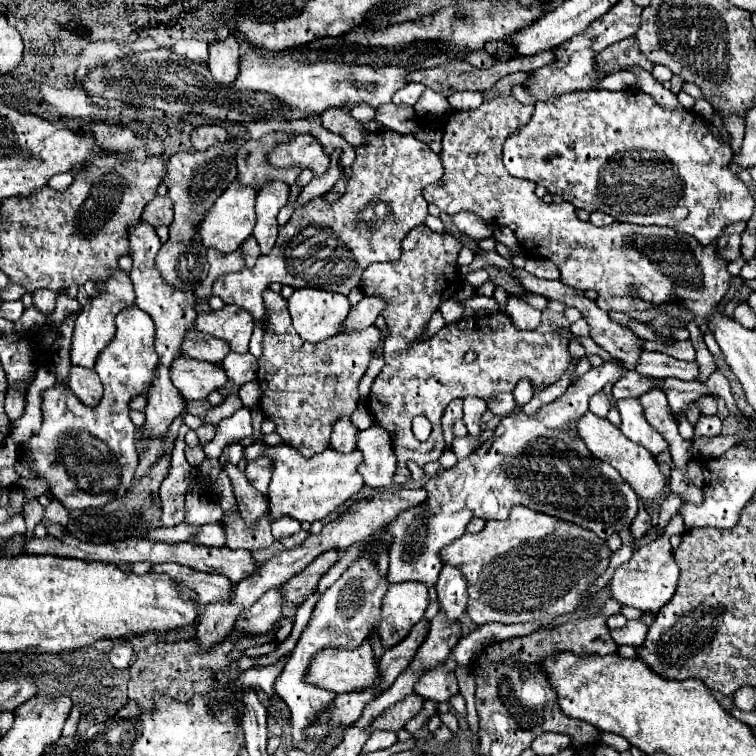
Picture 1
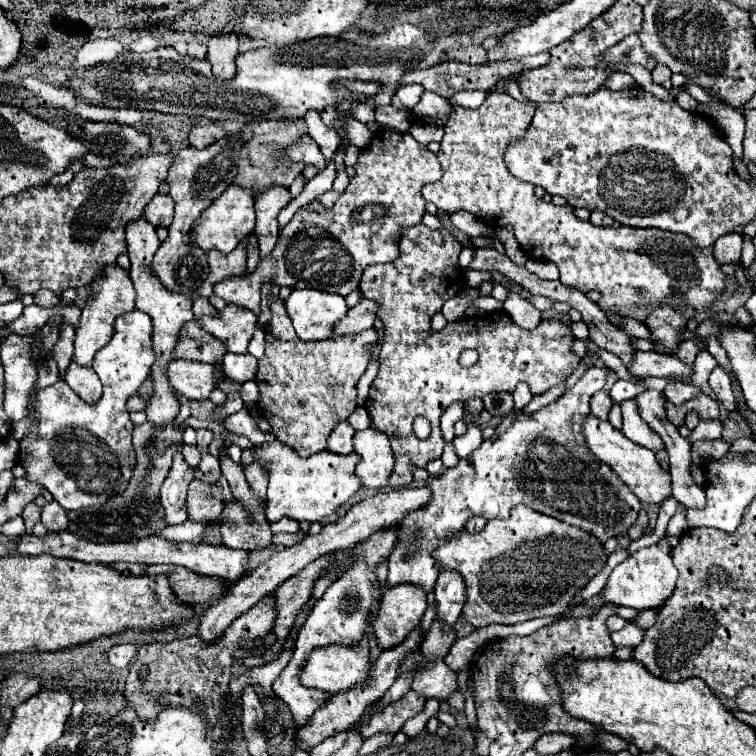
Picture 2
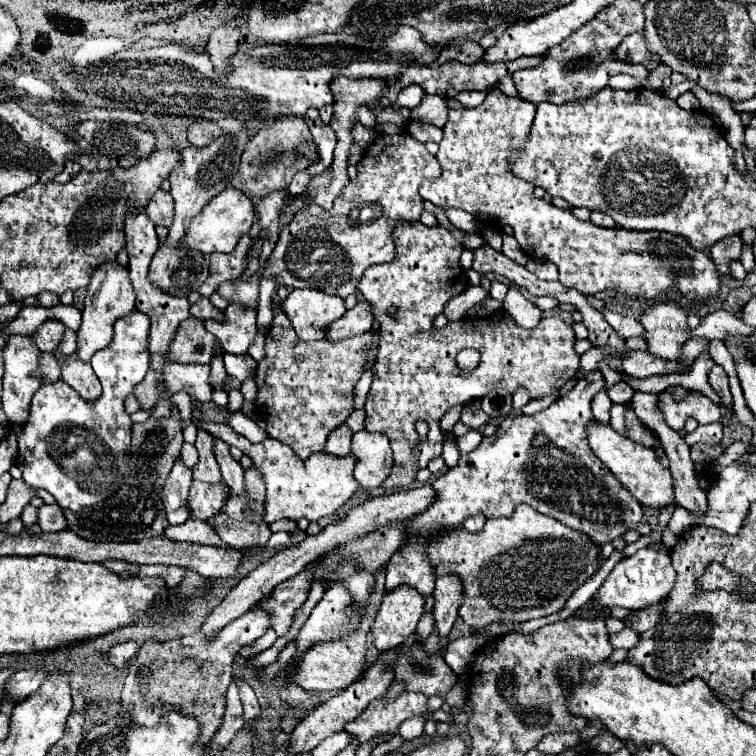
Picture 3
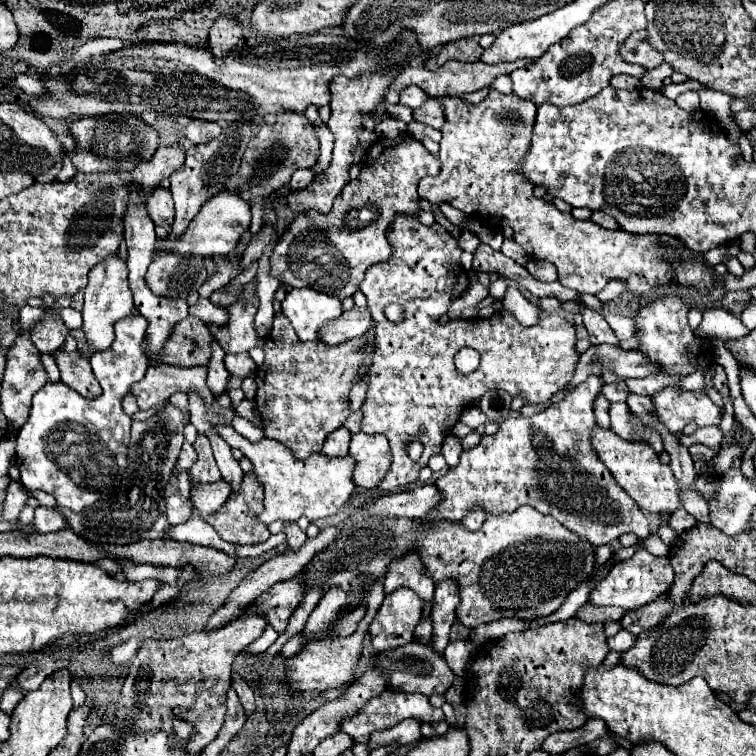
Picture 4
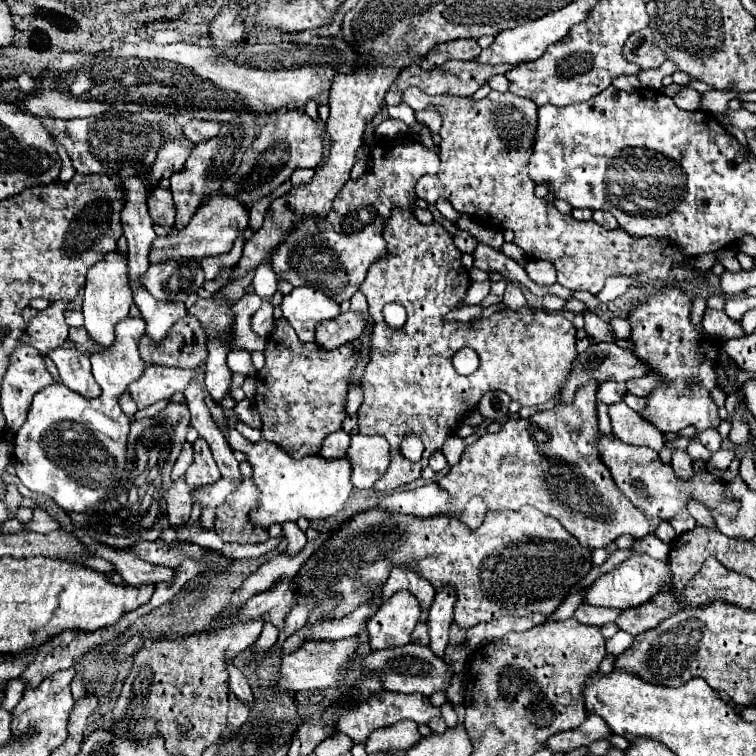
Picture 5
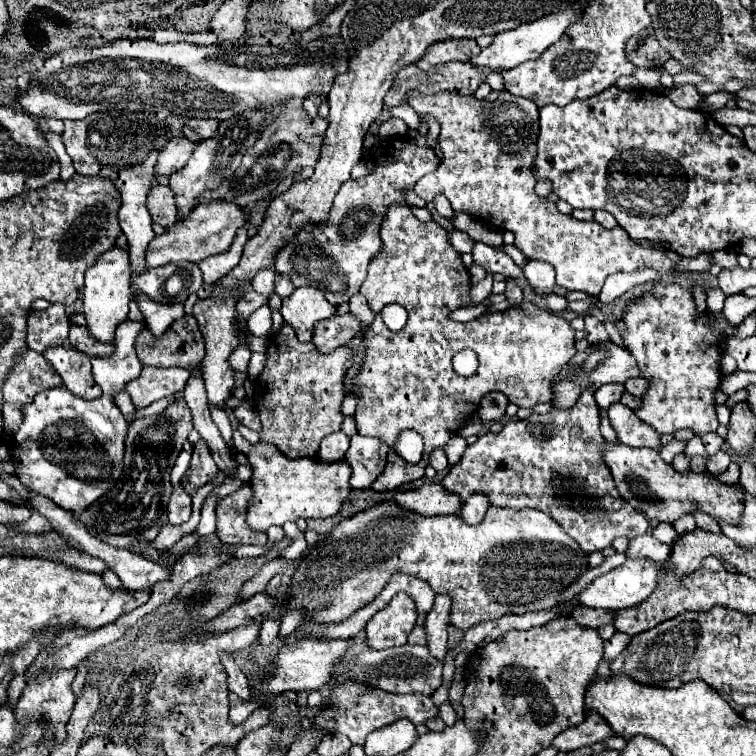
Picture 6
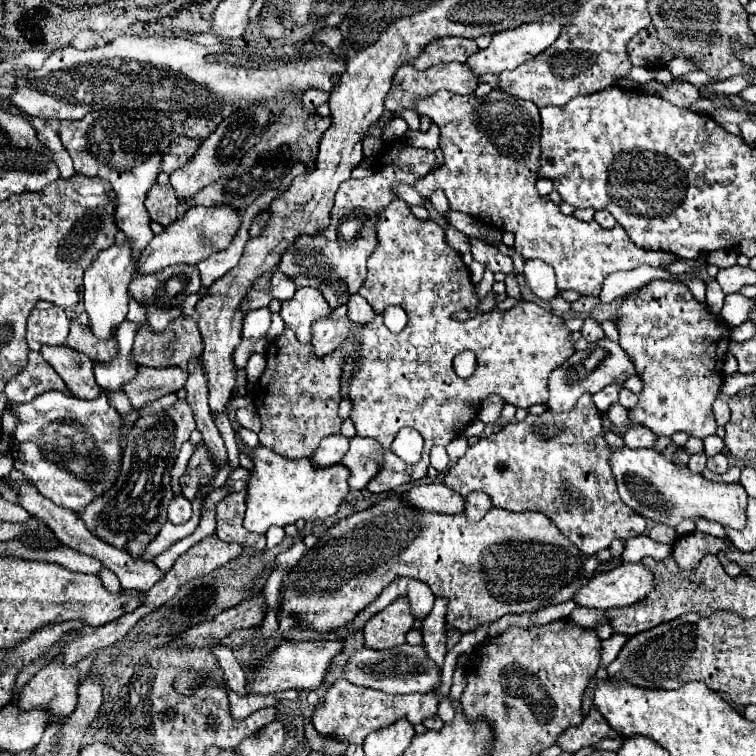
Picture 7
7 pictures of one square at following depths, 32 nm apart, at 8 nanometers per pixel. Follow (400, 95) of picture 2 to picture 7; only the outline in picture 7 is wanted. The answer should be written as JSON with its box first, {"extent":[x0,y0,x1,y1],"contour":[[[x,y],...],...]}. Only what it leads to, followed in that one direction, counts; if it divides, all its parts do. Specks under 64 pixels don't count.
{"extent":[414,90,678,296],"contour":[[[440,90],[434,96],[428,96],[424,100],[416,100],[418,114],[430,116],[440,126],[440,148],[444,152],[444,164],[430,172],[428,176],[420,178],[414,188],[424,198],[430,200],[430,196],[440,188],[444,190],[450,208],[456,212],[470,214],[482,224],[494,226],[498,230],[512,232],[516,236],[514,248],[526,258],[526,260],[544,260],[556,270],[556,280],[560,290],[576,290],[584,296],[598,296],[602,282],[608,274],[618,270],[634,270],[640,264],[648,264],[654,268],[668,270],[672,260],[678,260],[678,256],[672,256],[668,252],[652,252],[644,248],[636,248],[632,240],[628,240],[628,234],[618,224],[610,230],[602,228],[598,222],[582,222],[574,216],[564,216],[560,208],[550,200],[542,198],[534,184],[538,180],[538,156],[540,156],[540,114],[538,106],[520,100],[516,96],[508,96],[506,92],[492,90],[484,98],[476,98],[474,94],[458,96],[448,90]]]}

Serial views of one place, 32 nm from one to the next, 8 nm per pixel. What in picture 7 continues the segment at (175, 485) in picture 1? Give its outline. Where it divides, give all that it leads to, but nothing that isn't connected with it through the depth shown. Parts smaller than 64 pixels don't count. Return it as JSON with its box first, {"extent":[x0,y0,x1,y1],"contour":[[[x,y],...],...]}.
{"extent":[168,494,192,524],"contour":[[[176,494],[168,506],[168,520],[172,524],[184,524],[192,516],[190,500],[184,494]]]}

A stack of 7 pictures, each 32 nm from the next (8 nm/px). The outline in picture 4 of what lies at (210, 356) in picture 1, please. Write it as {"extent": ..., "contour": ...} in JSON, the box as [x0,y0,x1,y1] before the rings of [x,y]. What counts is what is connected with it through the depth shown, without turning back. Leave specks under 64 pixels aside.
{"extent":[160,316,214,366],"contour":[[[194,316],[184,318],[172,330],[164,352],[160,352],[160,360],[178,366],[204,366],[208,364],[208,356],[212,356],[212,340],[214,336],[200,320]]]}

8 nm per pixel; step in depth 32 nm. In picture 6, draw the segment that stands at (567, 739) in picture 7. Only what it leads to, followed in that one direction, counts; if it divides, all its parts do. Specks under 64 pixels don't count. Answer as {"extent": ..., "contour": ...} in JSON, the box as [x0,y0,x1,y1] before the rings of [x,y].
{"extent":[550,712,614,752],"contour":[[[588,712],[586,720],[580,726],[568,728],[568,732],[560,732],[560,736],[556,736],[556,740],[552,740],[550,746],[556,750],[562,750],[562,752],[572,752],[582,746],[602,742],[608,736],[614,736],[614,732],[612,732],[612,728],[608,728],[606,720],[602,716],[598,716],[596,712]]]}

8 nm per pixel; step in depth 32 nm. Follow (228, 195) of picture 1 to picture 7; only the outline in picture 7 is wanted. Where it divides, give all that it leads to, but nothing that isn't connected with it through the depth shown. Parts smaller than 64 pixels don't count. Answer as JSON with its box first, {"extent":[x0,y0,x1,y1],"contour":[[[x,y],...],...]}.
{"extent":[138,206,240,274],"contour":[[[192,206],[186,214],[182,214],[174,224],[166,226],[162,234],[154,236],[150,244],[144,248],[138,272],[150,274],[160,268],[172,266],[172,264],[198,264],[200,260],[208,258],[214,252],[222,252],[230,246],[232,238],[236,236],[240,228],[240,212],[234,208],[204,208],[204,206]]]}

